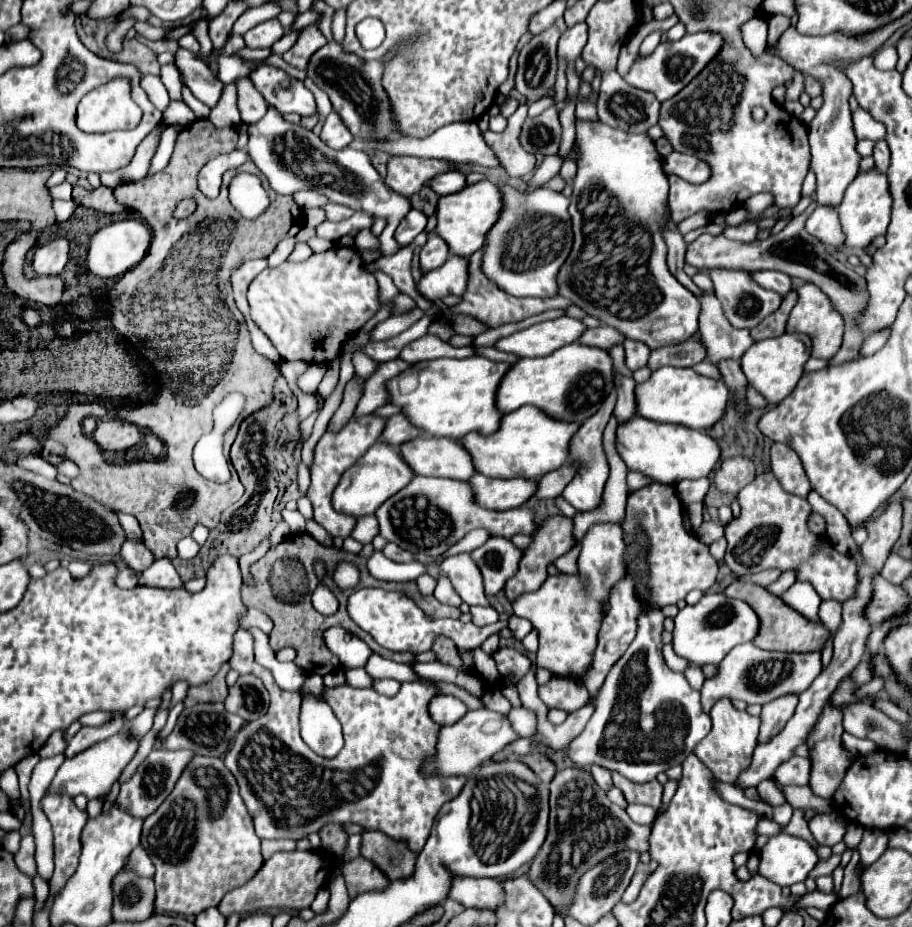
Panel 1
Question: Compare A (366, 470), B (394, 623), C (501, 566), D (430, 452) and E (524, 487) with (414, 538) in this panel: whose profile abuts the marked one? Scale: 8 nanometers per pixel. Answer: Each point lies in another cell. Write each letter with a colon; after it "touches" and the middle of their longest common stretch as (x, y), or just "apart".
A: touches (394, 493)
B: apart
C: touches (500, 536)
D: touches (442, 477)
E: touches (489, 508)

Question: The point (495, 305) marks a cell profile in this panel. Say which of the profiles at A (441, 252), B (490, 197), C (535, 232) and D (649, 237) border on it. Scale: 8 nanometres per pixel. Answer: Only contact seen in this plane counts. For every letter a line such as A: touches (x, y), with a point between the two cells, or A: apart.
A: apart
B: touches (475, 251)
C: touches (504, 289)
D: touches (566, 297)

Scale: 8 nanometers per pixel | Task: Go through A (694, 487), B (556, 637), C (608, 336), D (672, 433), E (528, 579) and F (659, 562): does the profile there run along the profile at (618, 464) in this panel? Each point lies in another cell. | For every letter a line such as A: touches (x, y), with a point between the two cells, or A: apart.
A: apart
B: touches (599, 523)
C: apart
D: touches (617, 450)
E: touches (571, 532)
F: touches (625, 508)

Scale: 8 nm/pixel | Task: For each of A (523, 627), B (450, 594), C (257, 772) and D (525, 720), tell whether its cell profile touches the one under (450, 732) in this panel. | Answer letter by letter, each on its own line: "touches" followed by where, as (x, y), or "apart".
A: apart
B: apart
C: touches (435, 756)
D: touches (512, 726)

